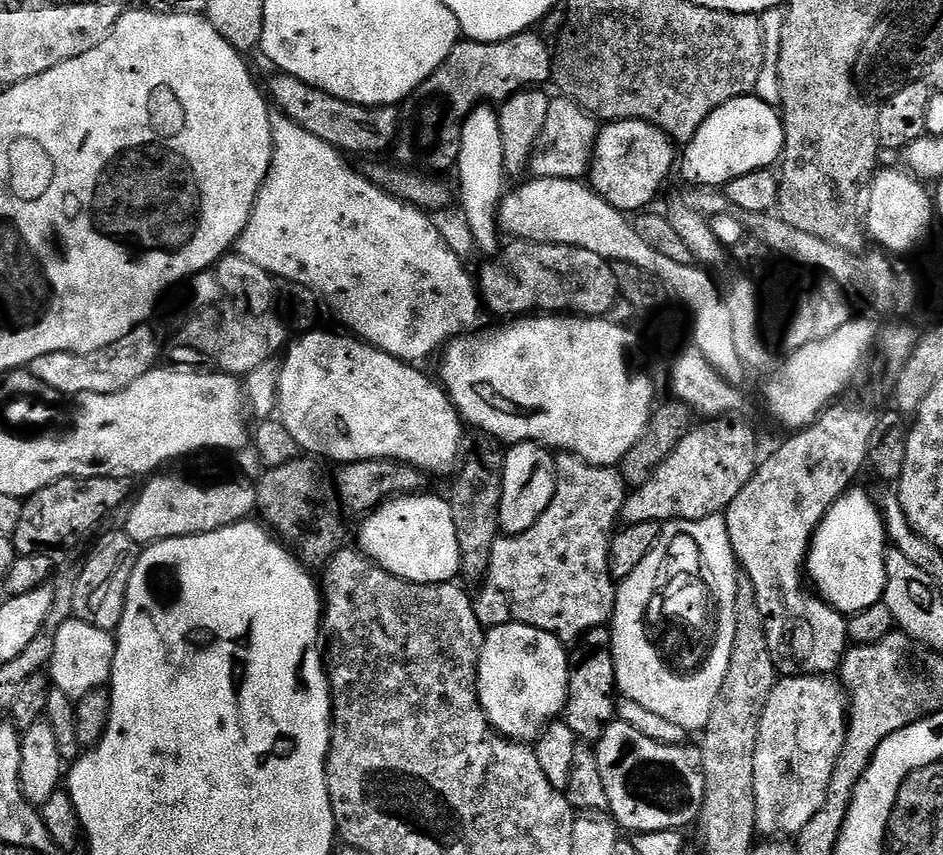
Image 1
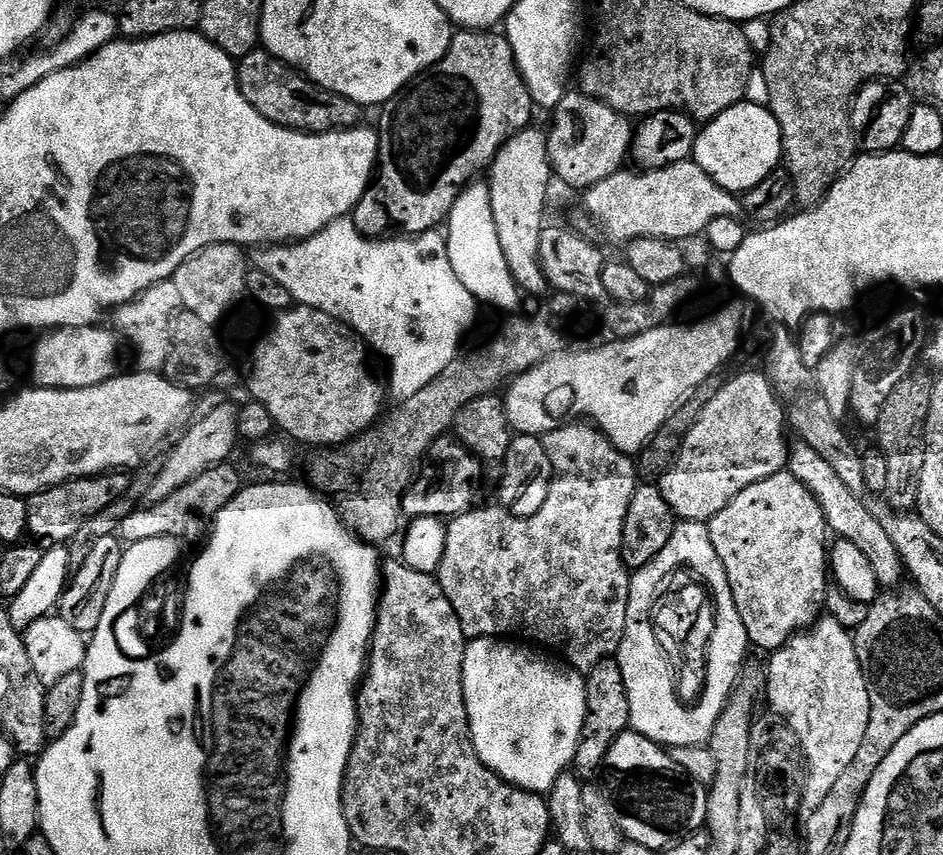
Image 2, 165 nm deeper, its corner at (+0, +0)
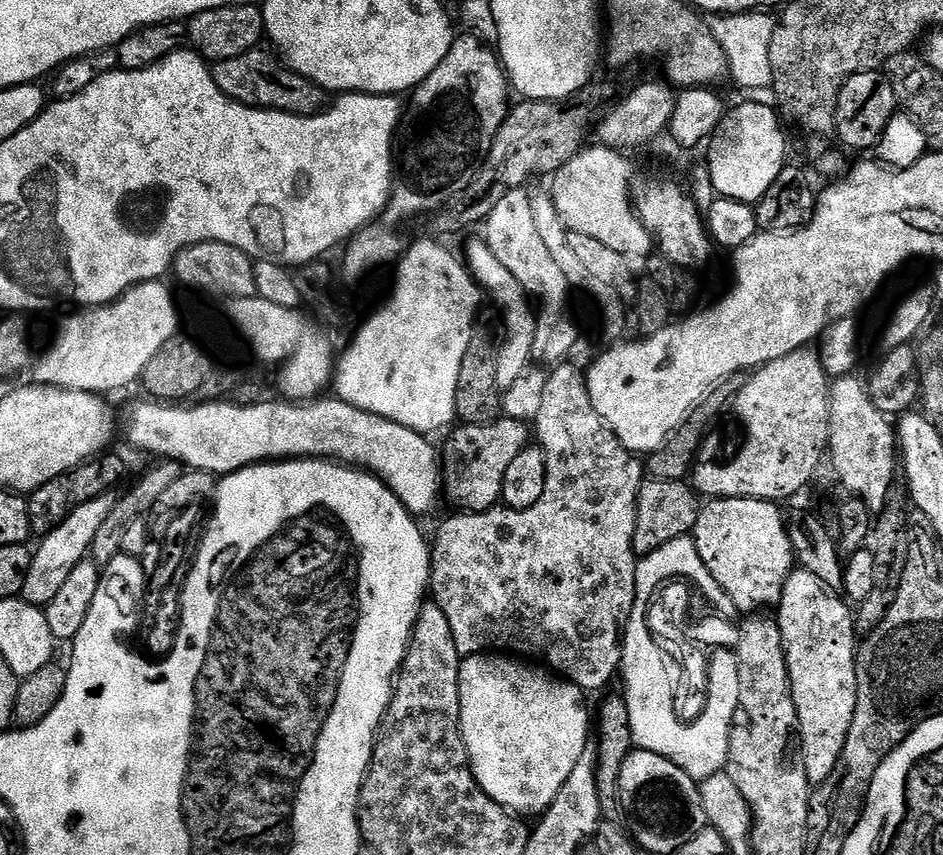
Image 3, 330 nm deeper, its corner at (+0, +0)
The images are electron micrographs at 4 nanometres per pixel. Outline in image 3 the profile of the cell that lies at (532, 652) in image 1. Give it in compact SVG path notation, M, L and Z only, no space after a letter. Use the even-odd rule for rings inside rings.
M511 655L463 657L460 661L460 729L480 789L513 813L543 813L554 802L558 790L562 790L562 782L570 778L570 770L574 770L582 750L589 747L590 716L588 720L584 699L586 693L577 684Z

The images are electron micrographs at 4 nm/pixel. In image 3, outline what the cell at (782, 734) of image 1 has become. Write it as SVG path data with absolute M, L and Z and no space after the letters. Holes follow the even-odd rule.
M793 570L788 573L780 595L780 613L774 616L780 625L788 663L800 758L804 761L808 783L813 786L826 782L838 764L842 746L846 746L846 734L850 734L854 720L858 635L853 609L847 606L837 593L818 582L814 574Z

